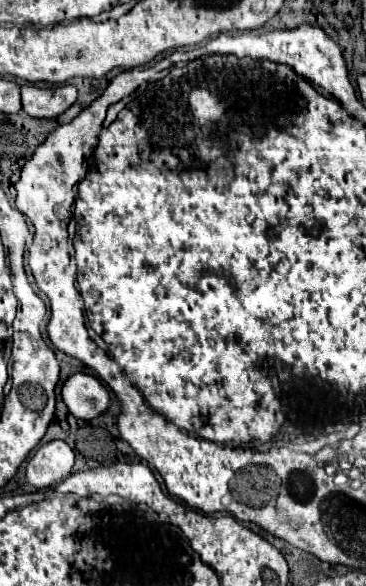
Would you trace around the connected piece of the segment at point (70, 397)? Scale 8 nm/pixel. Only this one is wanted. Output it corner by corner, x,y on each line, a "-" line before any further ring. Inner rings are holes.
87,373
69,375
61,387
61,397
67,409
85,421
95,419
109,407
109,391
97,377

